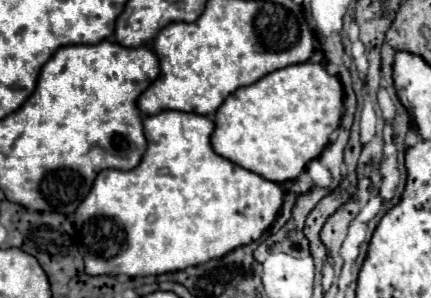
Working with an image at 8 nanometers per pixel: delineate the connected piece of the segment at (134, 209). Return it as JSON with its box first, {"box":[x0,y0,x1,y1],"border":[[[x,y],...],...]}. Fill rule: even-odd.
{"box":[76,110,284,276],"border":[[[166,110],[166,112],[160,112],[156,116],[146,116],[144,118],[144,134],[146,134],[146,140],[150,144],[150,148],[146,150],[142,162],[134,168],[134,170],[128,170],[128,172],[122,172],[122,170],[104,170],[98,174],[90,194],[84,198],[84,202],[78,206],[76,210],[76,238],[78,238],[78,250],[80,254],[84,256],[84,266],[86,266],[86,272],[90,276],[118,276],[118,274],[126,274],[126,276],[150,276],[150,274],[164,274],[164,272],[176,272],[176,270],[184,270],[188,266],[196,266],[196,264],[202,264],[202,262],[208,262],[212,258],[220,258],[220,256],[226,256],[228,252],[244,246],[244,244],[250,244],[252,240],[258,240],[274,222],[278,210],[282,208],[282,198],[284,198],[284,192],[282,188],[276,184],[276,182],[270,182],[266,178],[262,178],[260,174],[256,172],[250,172],[222,156],[218,156],[212,148],[212,142],[210,142],[210,136],[214,132],[214,122],[206,116],[200,116],[200,114],[188,114],[188,112],[176,112],[176,110]]]}

